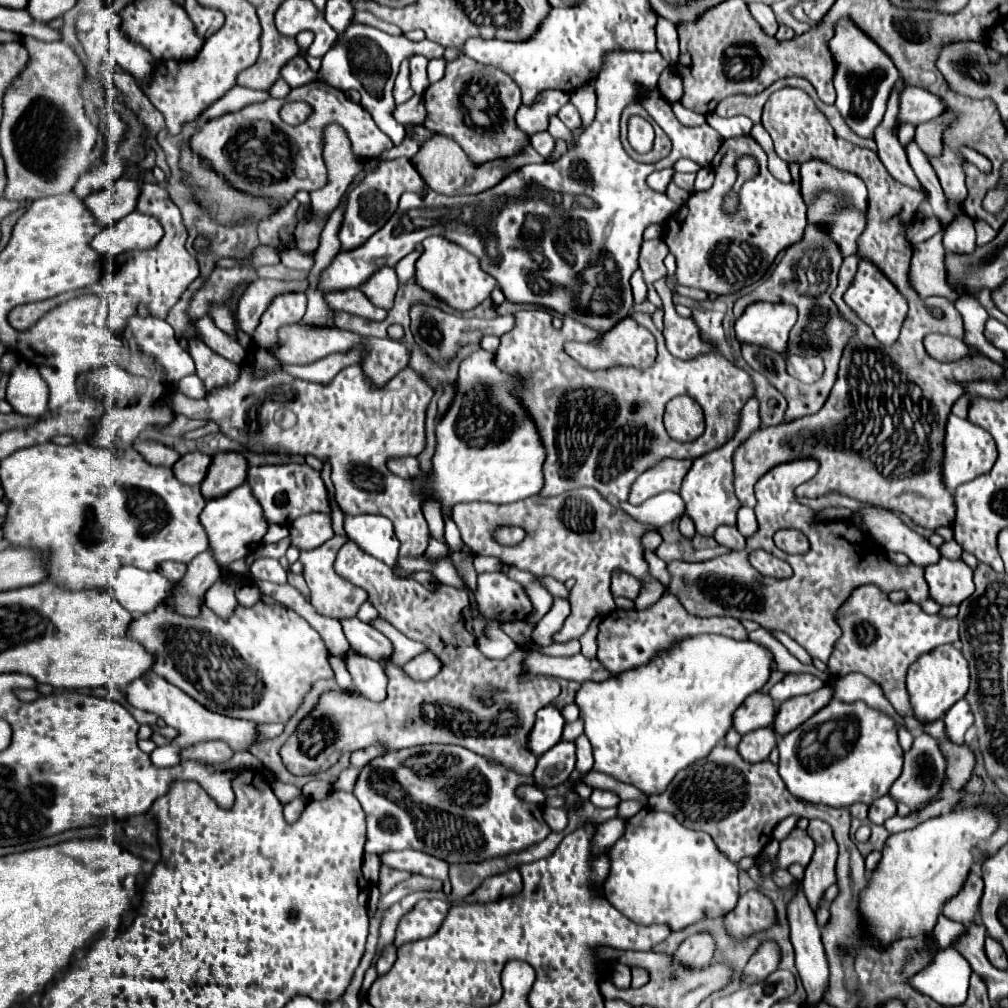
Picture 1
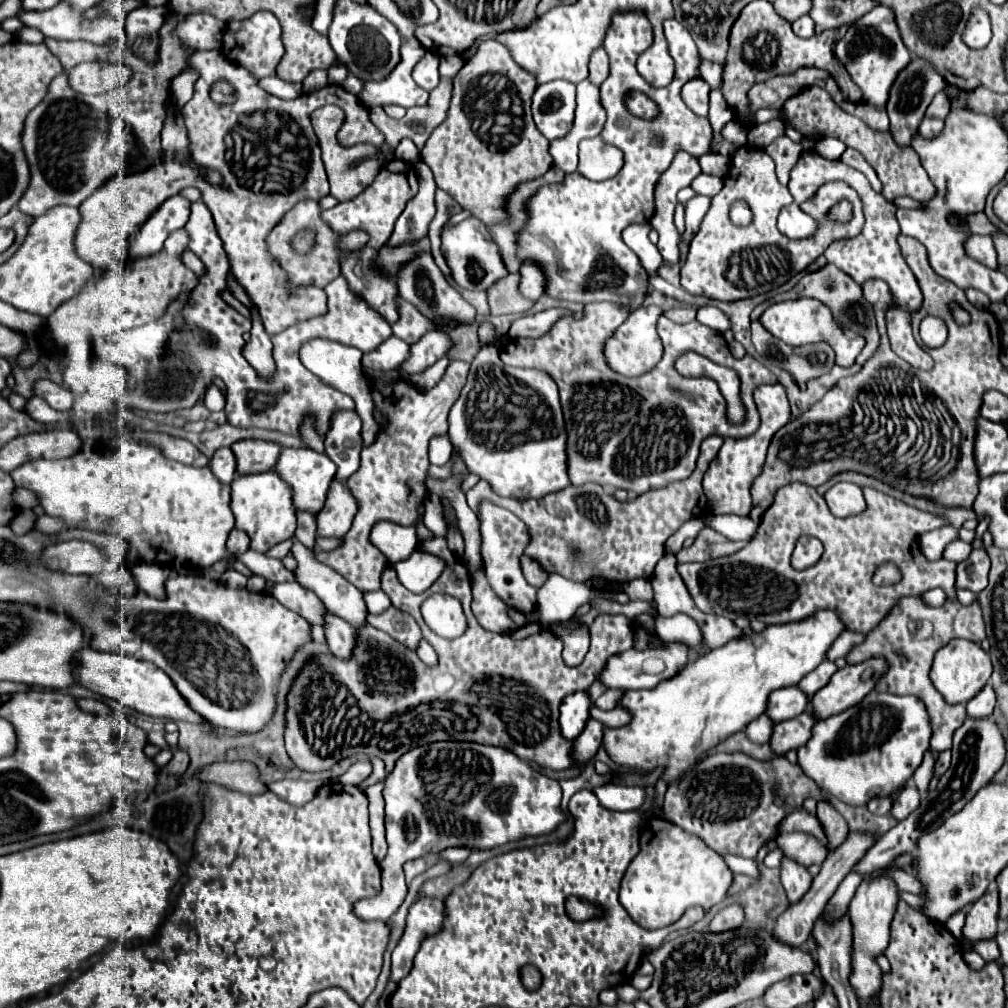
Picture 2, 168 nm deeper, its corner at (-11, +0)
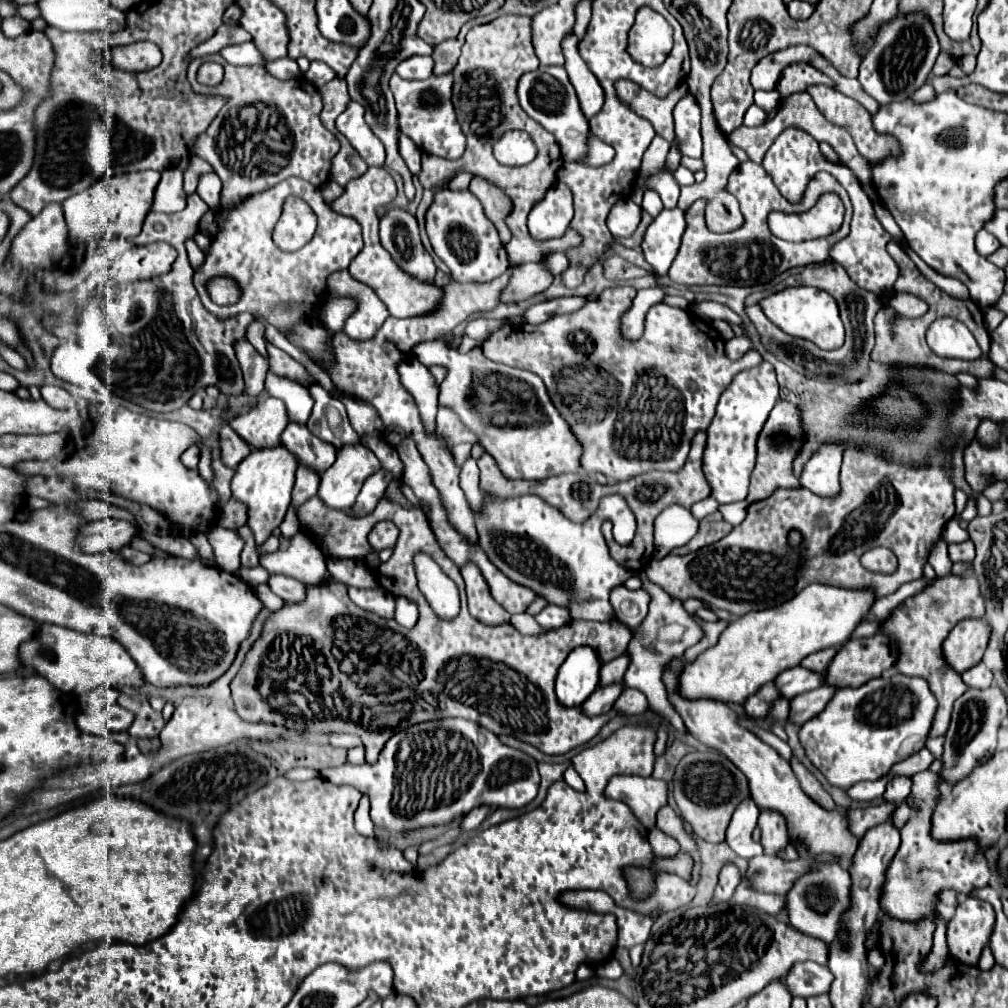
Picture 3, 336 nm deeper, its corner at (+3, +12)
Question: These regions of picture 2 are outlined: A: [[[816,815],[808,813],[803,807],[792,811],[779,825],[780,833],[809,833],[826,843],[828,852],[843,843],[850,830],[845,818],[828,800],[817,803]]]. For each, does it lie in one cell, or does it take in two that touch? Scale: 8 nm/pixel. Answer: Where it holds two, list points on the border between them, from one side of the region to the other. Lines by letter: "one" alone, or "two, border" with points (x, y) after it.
A: two, border (816, 815), (822, 829), (826, 842)

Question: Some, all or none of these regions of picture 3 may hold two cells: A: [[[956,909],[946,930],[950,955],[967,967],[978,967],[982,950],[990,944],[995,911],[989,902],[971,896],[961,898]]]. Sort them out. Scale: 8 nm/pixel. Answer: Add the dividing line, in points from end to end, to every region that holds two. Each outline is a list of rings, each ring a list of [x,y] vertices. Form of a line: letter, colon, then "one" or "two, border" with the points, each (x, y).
A: one

